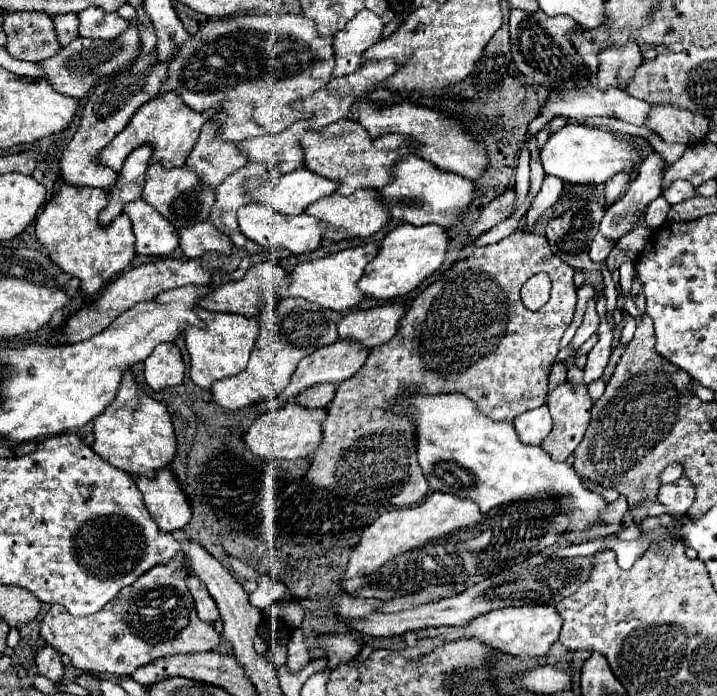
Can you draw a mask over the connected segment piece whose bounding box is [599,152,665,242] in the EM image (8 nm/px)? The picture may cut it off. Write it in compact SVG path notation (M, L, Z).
M651 152L651 158L643 162L637 178L629 184L625 196L619 198L611 208L607 208L599 224L599 232L607 240L617 242L621 236L631 232L641 214L645 212L647 204L661 194L659 174L663 172L663 164L665 160L657 152Z

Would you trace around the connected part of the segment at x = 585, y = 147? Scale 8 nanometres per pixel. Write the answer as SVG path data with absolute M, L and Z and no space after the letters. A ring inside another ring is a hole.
M567 122L559 132L551 134L541 150L545 172L573 184L603 184L619 172L631 174L633 168L637 168L643 160L643 150L633 146L629 140L619 138L615 132L571 122Z

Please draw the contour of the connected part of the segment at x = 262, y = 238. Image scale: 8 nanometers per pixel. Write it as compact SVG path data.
M247 204L237 210L237 220L239 220L239 230L253 242L261 244L263 248L275 248L283 246L291 250L293 254L303 254L317 250L321 240L323 240L323 224L317 218L309 218L307 214L297 214L297 216L283 216L275 210L267 210L267 206L255 206Z

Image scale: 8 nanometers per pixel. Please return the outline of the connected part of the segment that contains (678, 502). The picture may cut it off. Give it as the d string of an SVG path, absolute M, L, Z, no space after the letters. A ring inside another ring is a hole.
M683 476L675 484L661 486L657 498L659 498L659 504L663 504L669 510L669 514L685 516L695 502L695 486L691 480Z

